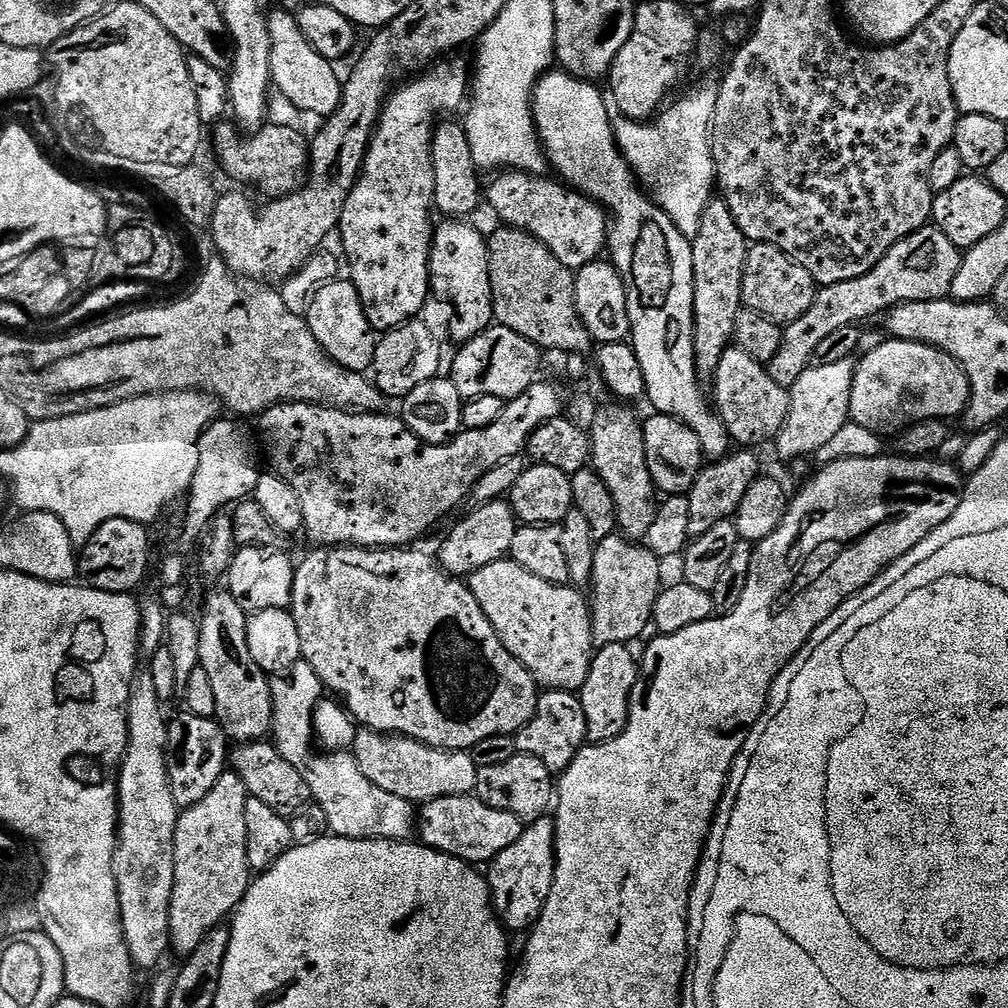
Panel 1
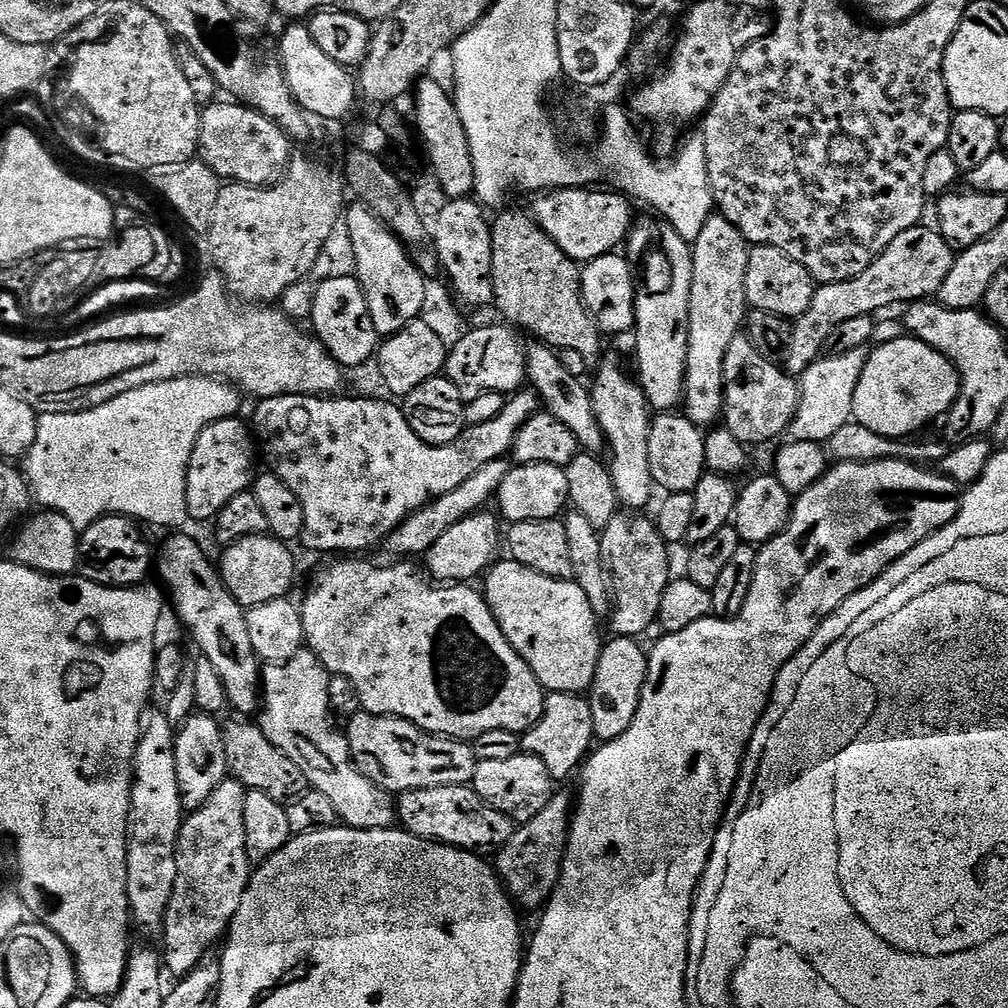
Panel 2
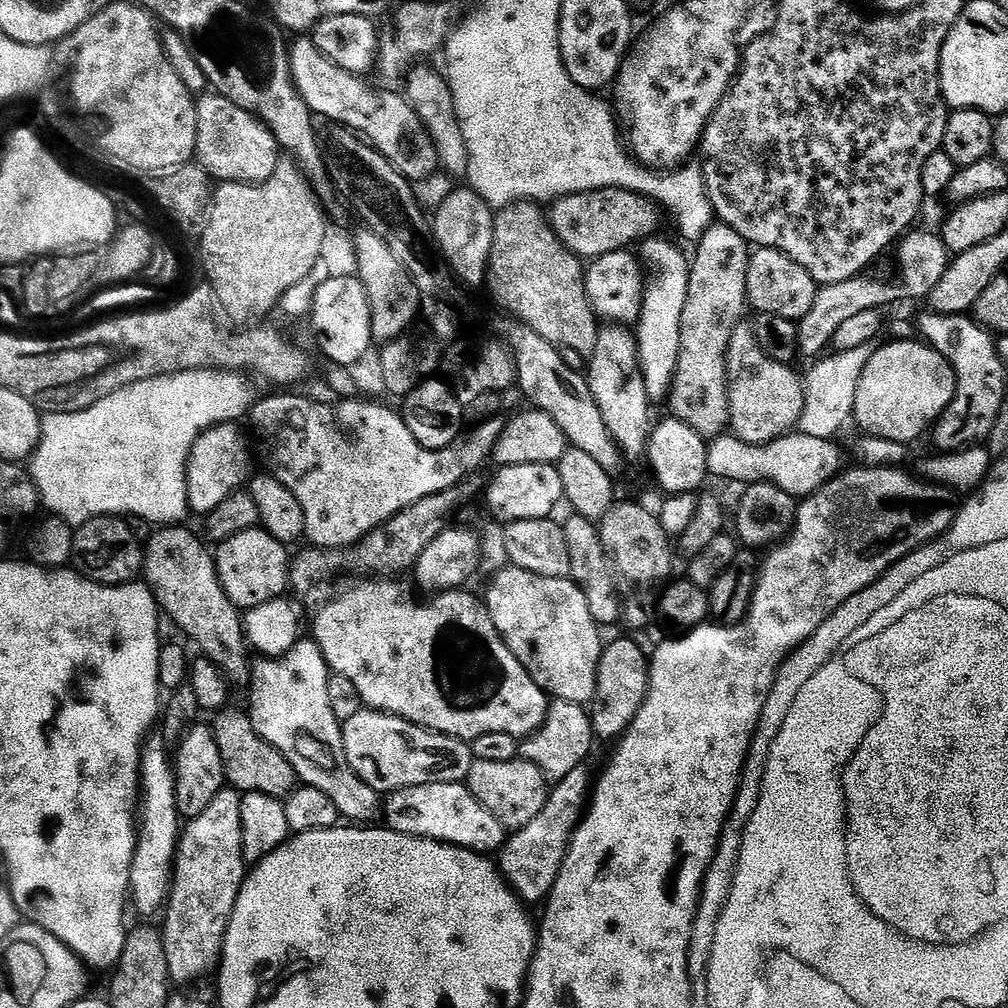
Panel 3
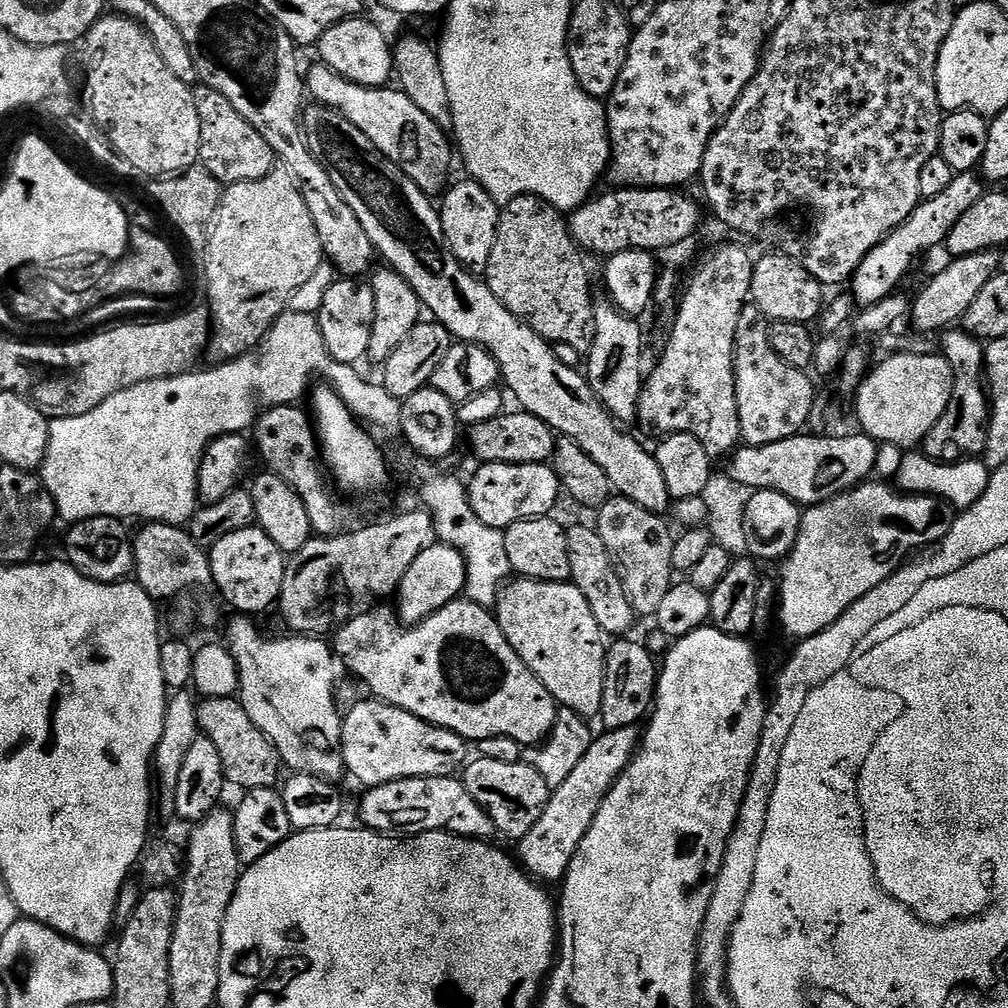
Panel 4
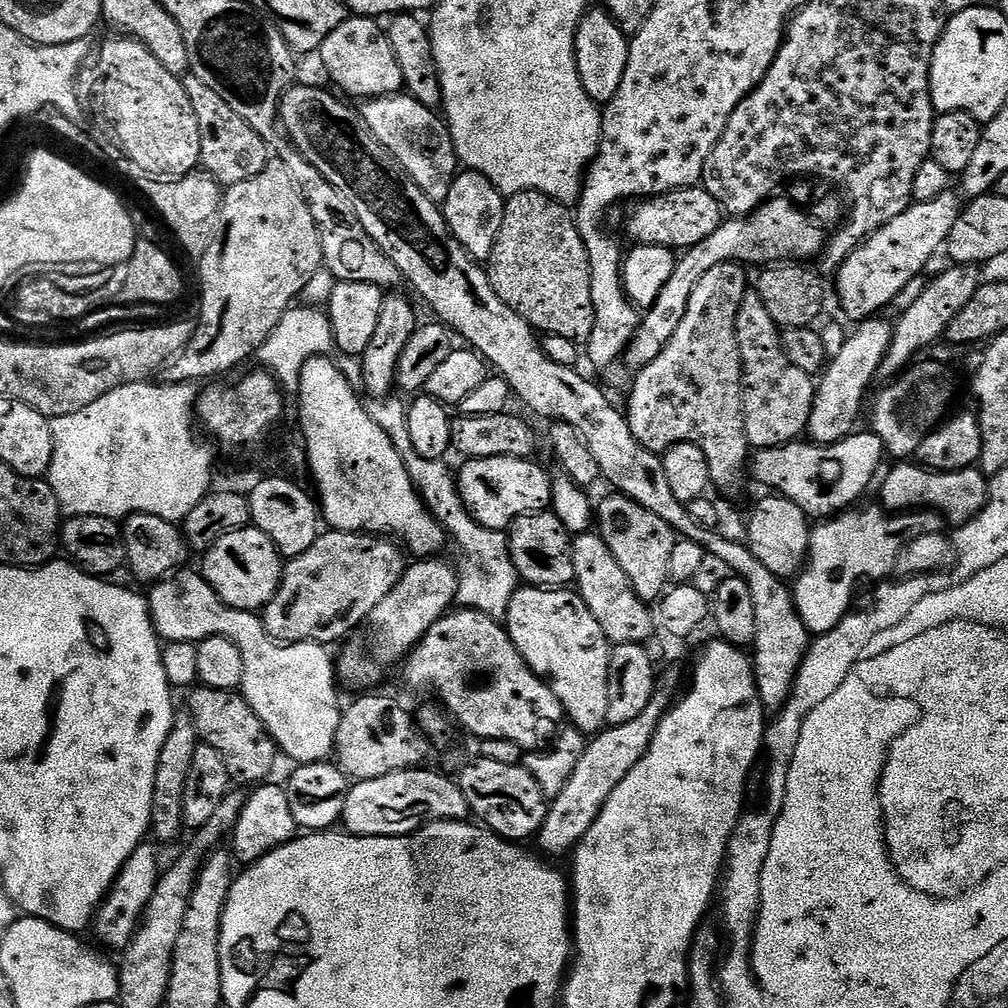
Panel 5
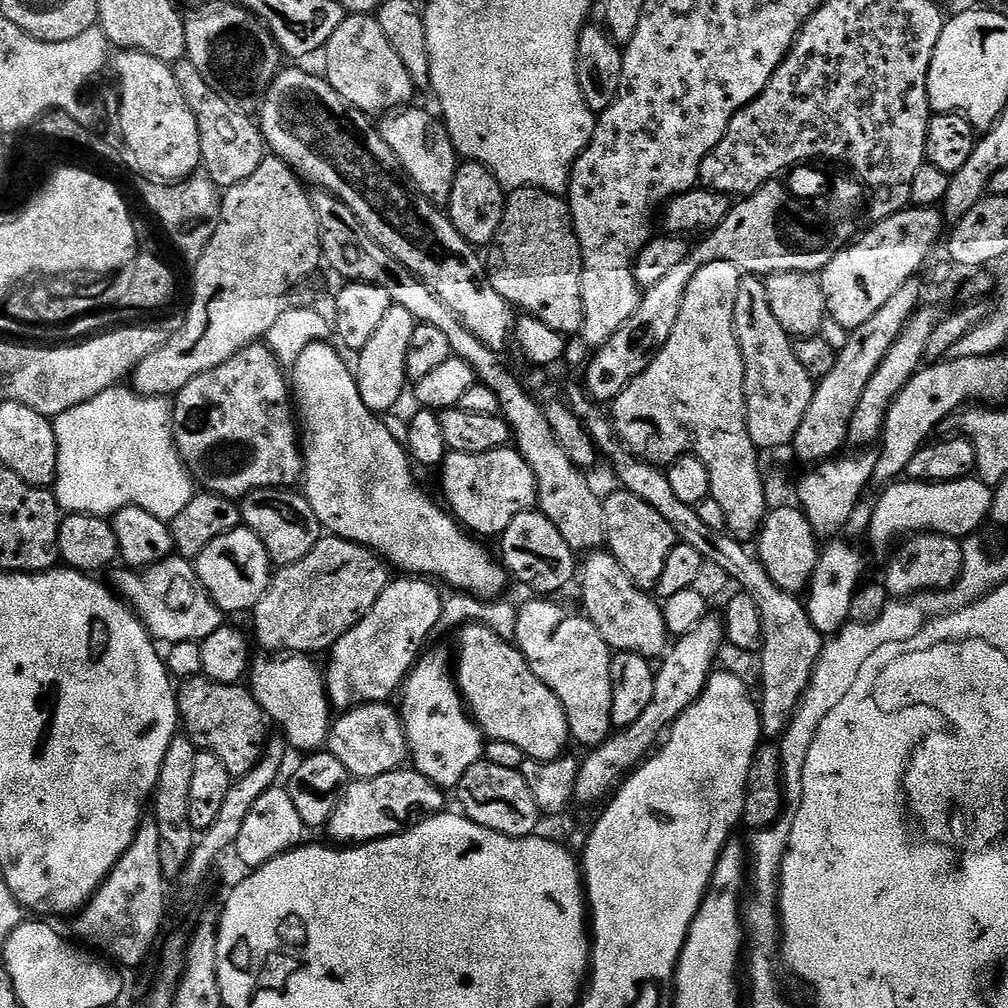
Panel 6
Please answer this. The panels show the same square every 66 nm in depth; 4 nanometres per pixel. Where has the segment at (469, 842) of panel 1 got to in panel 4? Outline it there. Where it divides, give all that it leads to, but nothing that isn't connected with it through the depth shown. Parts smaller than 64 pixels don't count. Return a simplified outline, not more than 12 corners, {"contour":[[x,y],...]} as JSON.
{"contour":[[456,776],[369,788],[363,827],[497,835]]}

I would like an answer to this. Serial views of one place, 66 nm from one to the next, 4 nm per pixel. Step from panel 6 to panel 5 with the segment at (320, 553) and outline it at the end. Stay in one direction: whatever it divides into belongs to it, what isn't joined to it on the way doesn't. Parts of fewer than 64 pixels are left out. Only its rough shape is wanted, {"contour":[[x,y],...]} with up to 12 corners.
{"contour":[[321,531],[262,609],[282,644],[351,637],[405,549]]}

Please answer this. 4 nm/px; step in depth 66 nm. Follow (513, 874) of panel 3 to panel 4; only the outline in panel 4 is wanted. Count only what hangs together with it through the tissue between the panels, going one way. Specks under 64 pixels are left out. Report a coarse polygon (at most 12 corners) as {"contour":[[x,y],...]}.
{"contour":[[639,727],[604,730],[551,789],[518,863],[563,881],[609,790],[636,757]]}

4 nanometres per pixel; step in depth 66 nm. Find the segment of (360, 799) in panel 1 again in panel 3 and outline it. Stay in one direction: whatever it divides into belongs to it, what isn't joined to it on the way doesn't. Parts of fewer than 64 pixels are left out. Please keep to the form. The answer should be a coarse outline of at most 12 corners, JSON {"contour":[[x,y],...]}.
{"contour":[[315,639],[250,668],[254,730],[348,822],[376,792],[350,766]]}

